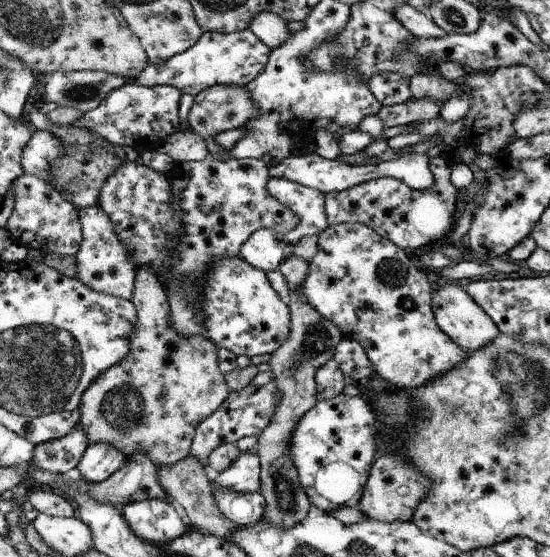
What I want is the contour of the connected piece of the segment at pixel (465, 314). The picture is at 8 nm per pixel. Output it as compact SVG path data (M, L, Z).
M446 284L433 292L431 303L435 321L441 331L467 353L485 347L500 334L497 326L486 314L486 310L482 310L479 304L467 294L465 287L459 284Z

